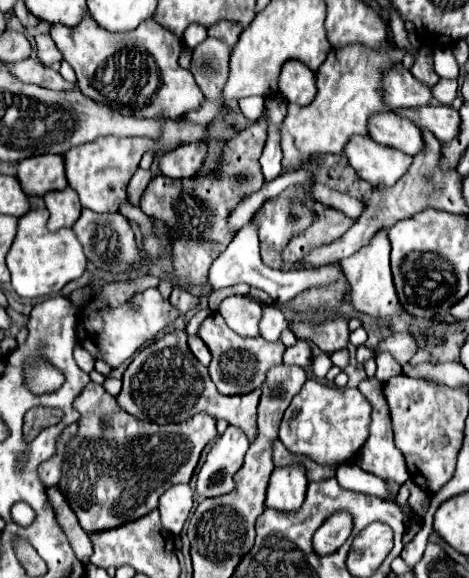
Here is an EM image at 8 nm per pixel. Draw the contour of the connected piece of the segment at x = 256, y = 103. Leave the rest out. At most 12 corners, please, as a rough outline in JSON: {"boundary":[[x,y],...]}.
{"boundary":[[260,97],[240,99],[240,111],[250,121],[262,113]]}

